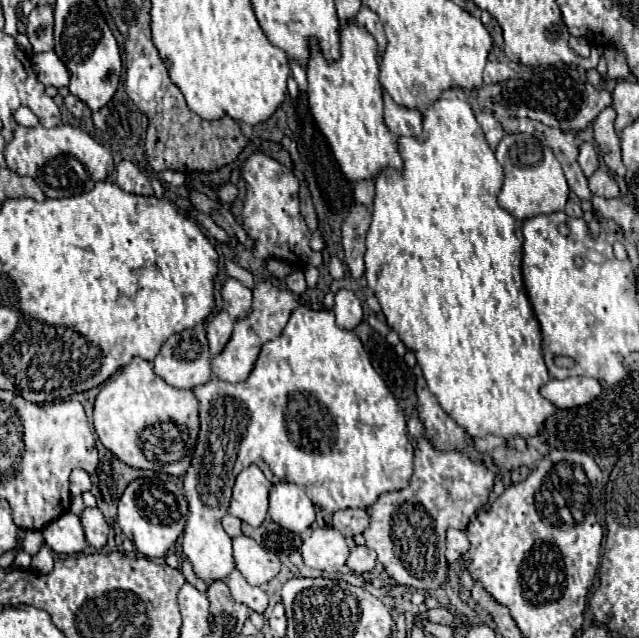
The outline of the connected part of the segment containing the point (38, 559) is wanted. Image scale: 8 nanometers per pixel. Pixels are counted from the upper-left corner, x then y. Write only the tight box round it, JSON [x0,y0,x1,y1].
[32,545,54,573]

